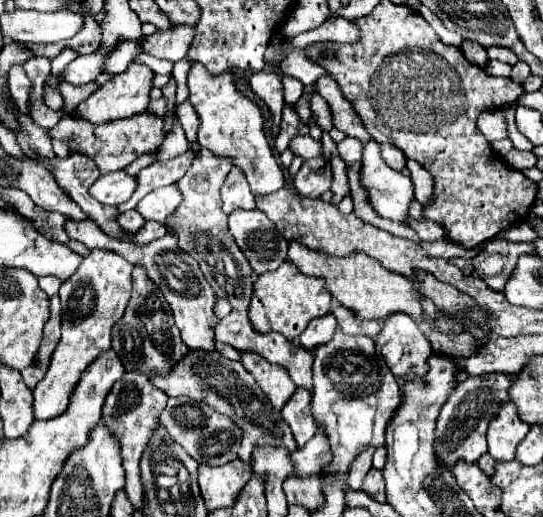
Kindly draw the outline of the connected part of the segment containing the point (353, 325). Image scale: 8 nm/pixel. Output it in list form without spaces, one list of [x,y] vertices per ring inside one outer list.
[[[343,305],[333,309],[333,315],[341,327],[343,333],[347,335],[369,335],[371,339],[375,339],[375,335],[381,329],[379,321],[359,321],[355,319],[355,315],[351,315],[351,311],[347,311]]]

